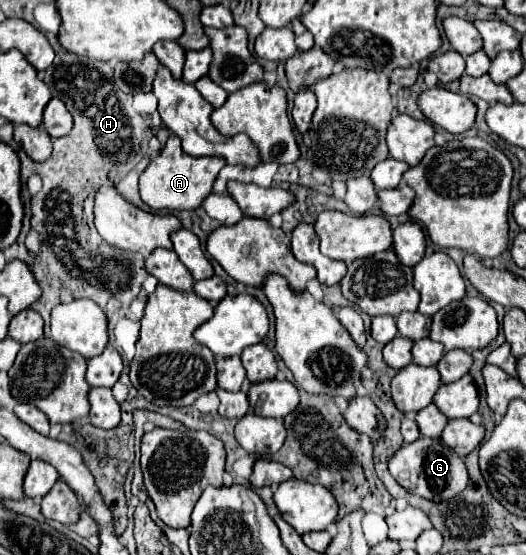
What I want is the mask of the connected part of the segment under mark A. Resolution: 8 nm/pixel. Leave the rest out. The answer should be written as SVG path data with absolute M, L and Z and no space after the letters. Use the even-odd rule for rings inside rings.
M169 135L165 149L149 163L149 167L139 177L141 199L151 209L197 209L203 199L213 191L213 183L223 169L223 157L191 157L181 149L181 141Z

